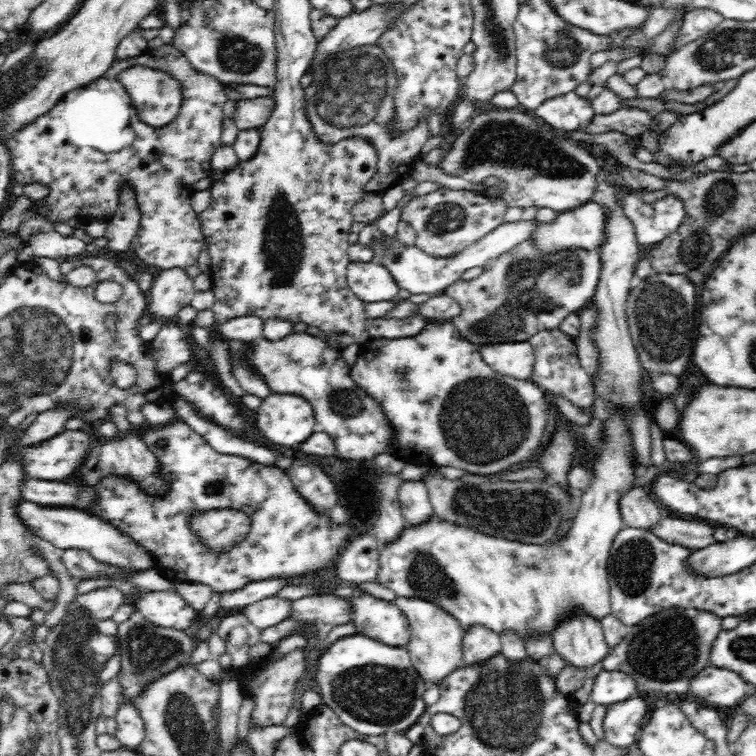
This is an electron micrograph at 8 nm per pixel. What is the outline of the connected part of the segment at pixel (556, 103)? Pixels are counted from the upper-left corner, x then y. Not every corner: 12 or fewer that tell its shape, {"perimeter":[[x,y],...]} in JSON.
{"perimeter":[[574,91],[547,98],[534,112],[561,133],[581,130],[595,115]]}

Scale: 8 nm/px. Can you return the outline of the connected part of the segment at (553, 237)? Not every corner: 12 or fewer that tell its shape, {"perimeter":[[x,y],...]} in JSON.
{"perimeter":[[592,200],[540,222],[544,253],[601,245],[605,210]]}

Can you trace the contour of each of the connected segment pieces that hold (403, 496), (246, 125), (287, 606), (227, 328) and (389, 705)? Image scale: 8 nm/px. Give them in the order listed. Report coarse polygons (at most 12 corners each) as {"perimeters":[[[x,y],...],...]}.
{"perimeters":[[[402,481],[398,501],[406,524],[434,514],[424,481]],[[270,96],[239,99],[229,106],[239,130],[266,122]],[[274,595],[245,606],[262,631],[292,617],[292,599]],[[232,318],[219,327],[226,341],[252,344],[264,339],[264,320]],[[342,636],[317,660],[322,704],[362,736],[404,733],[428,682],[406,648]]]}

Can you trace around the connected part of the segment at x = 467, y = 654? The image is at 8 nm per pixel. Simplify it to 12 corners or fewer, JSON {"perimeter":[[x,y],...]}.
{"perimeter":[[481,624],[463,635],[464,664],[501,650],[499,634]]}

